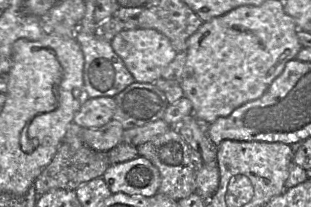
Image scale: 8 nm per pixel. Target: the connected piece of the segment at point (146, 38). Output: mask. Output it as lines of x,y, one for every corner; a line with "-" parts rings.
153,29
123,30
111,45
139,83
155,83
177,55
170,40

